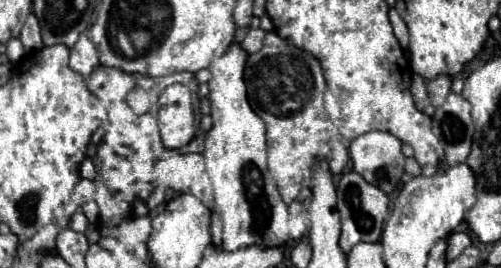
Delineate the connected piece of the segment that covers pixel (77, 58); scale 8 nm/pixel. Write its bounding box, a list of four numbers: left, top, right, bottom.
[69,34,99,76]

